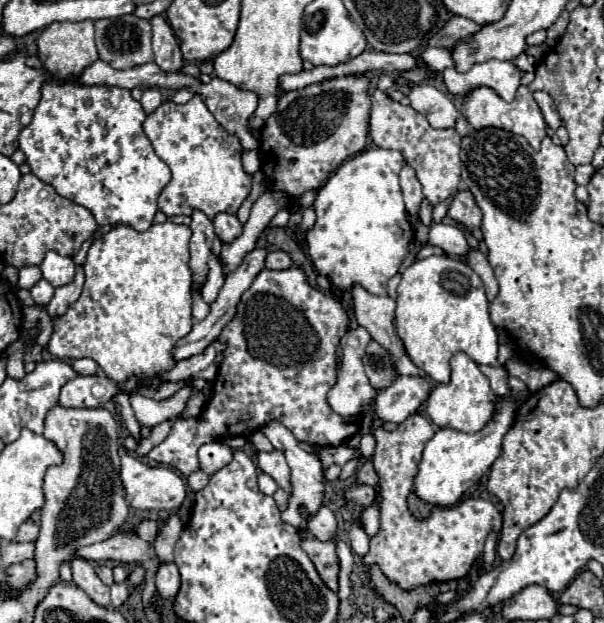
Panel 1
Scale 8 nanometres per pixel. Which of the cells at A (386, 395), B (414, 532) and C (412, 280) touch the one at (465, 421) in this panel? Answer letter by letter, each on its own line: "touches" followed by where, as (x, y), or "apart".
A: touches (427, 396)
B: touches (428, 419)
C: touches (450, 366)

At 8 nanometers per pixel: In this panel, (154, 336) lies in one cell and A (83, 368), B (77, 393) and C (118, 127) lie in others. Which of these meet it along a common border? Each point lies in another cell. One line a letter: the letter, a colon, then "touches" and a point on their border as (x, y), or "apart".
A: touches (90, 358)
B: touches (108, 377)
C: touches (133, 228)

